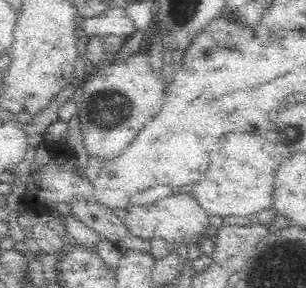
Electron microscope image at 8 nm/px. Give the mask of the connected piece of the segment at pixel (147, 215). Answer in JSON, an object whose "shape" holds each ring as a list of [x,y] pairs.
{"shape":[[[182,190],[159,200],[151,206],[129,206],[129,210],[123,213],[122,221],[126,226],[128,235],[141,238],[141,240],[151,240],[151,238],[161,238],[168,244],[179,243],[189,244],[198,240],[202,230],[208,223],[208,214],[195,202],[188,190]]]}

